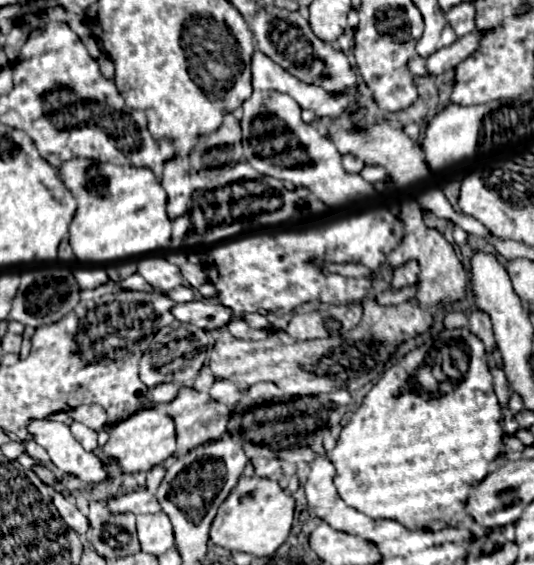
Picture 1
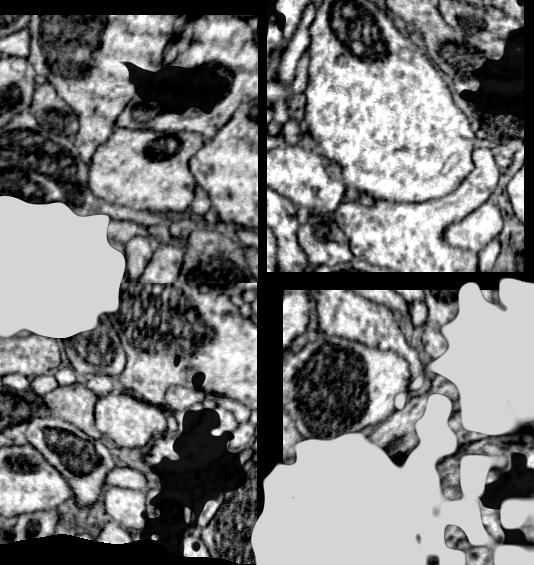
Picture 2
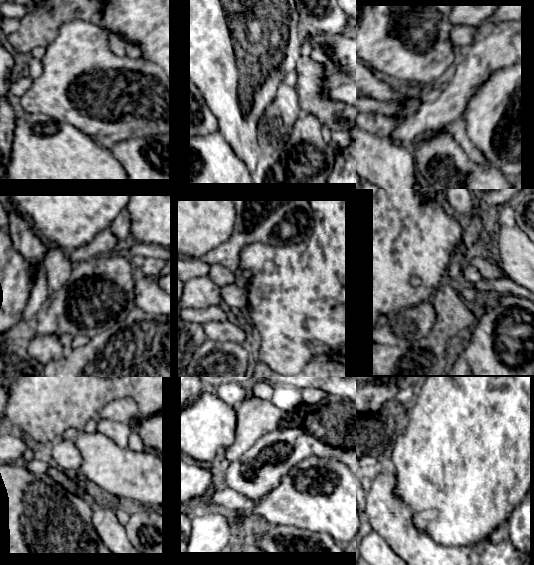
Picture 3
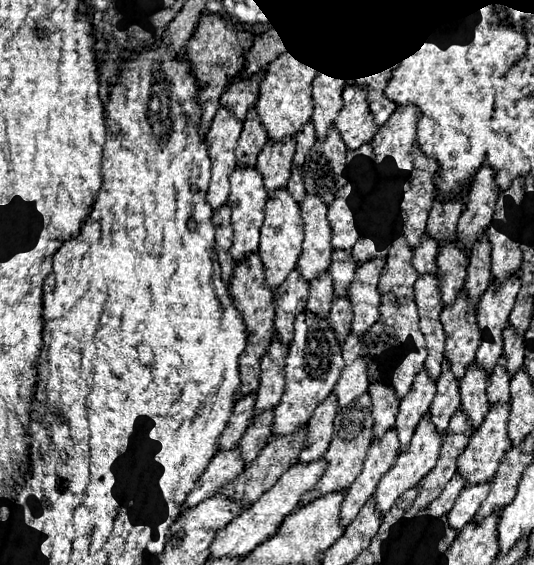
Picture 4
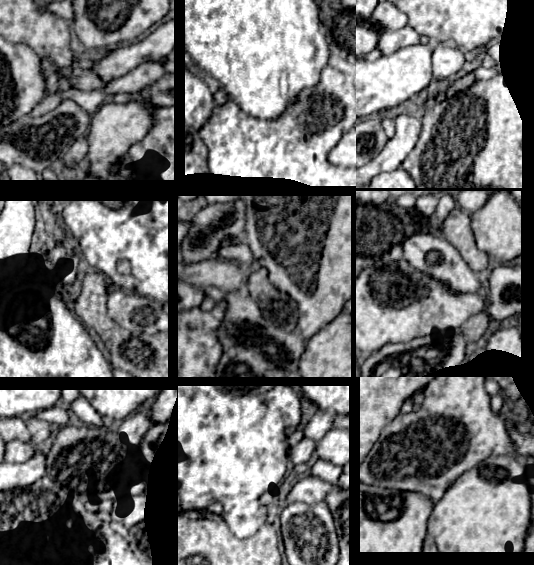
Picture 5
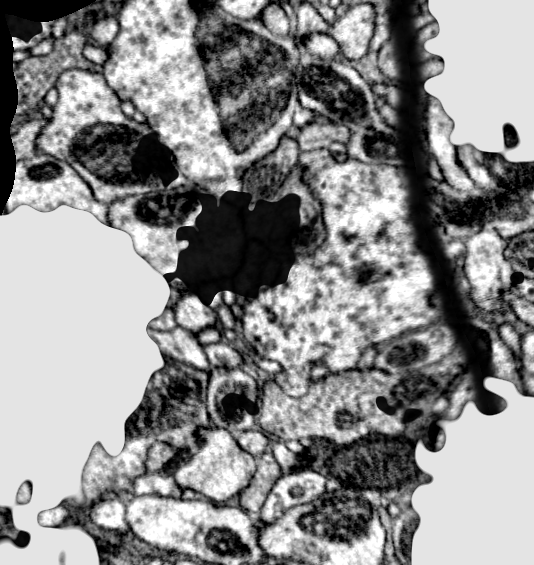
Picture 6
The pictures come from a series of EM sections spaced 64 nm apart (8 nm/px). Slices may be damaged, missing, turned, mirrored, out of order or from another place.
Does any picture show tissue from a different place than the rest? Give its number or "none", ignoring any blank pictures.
4

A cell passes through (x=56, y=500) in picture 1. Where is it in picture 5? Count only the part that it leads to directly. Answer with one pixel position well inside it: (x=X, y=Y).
(x=407, y=129)

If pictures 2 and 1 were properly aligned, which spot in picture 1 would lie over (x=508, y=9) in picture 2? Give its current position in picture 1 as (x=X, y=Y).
(x=295, y=305)

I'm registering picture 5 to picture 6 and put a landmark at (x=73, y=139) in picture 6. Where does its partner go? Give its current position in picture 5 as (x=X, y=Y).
(x=464, y=437)

